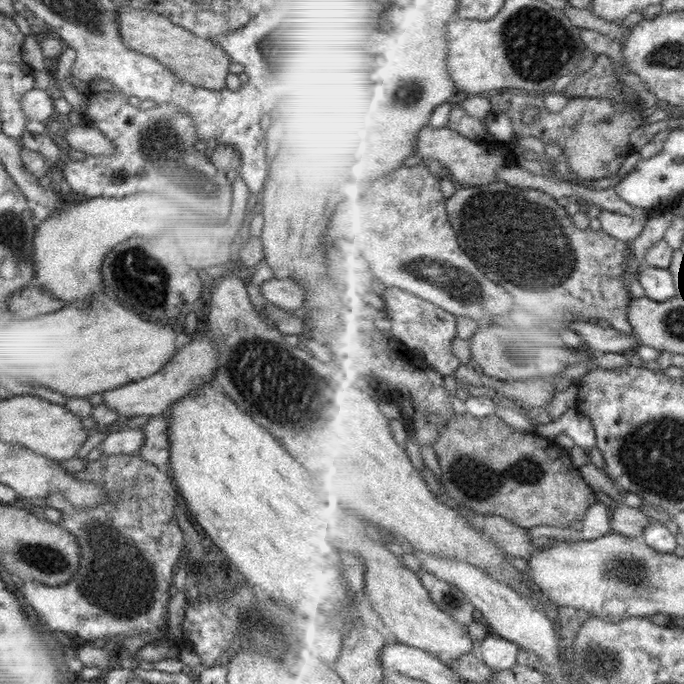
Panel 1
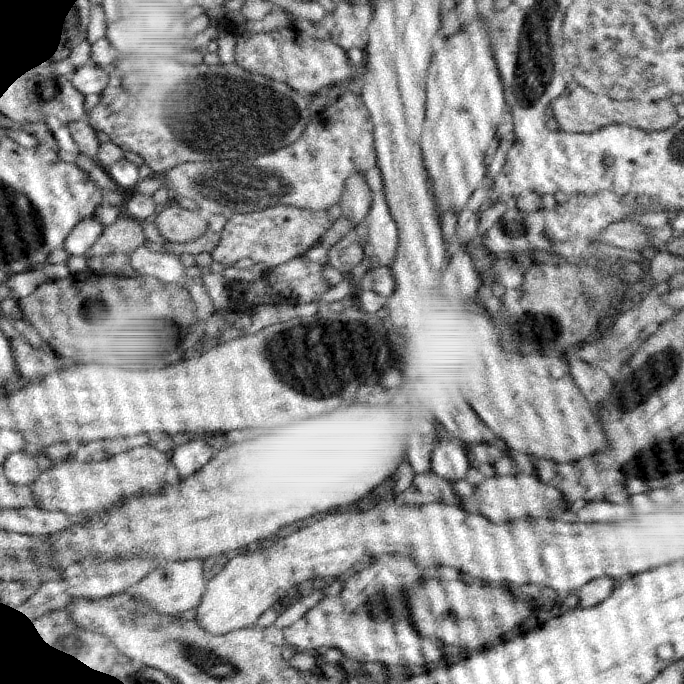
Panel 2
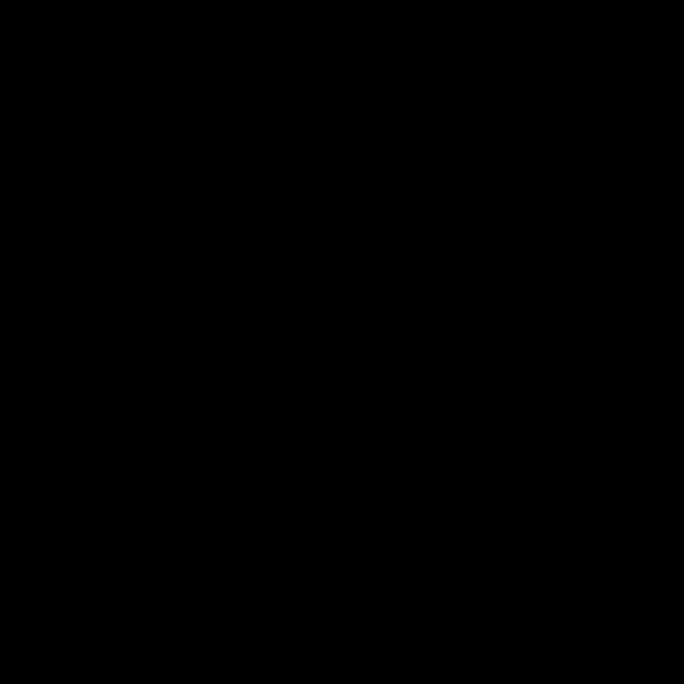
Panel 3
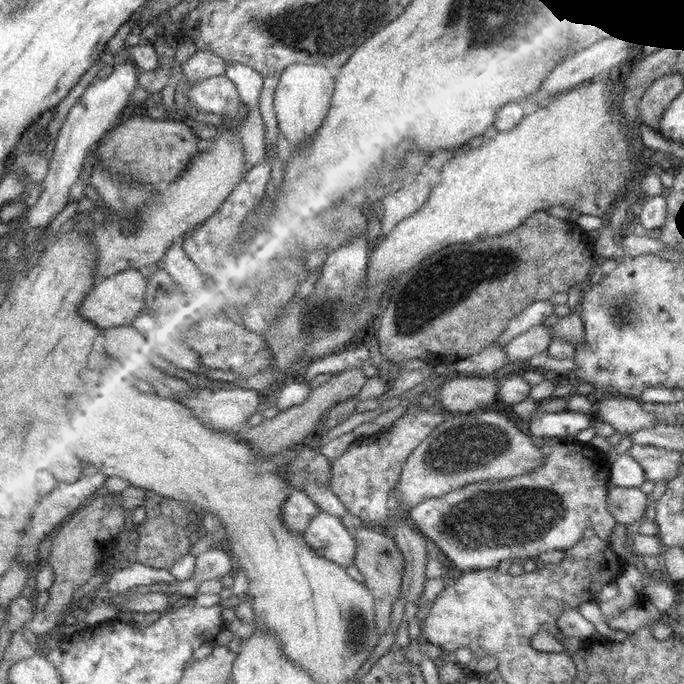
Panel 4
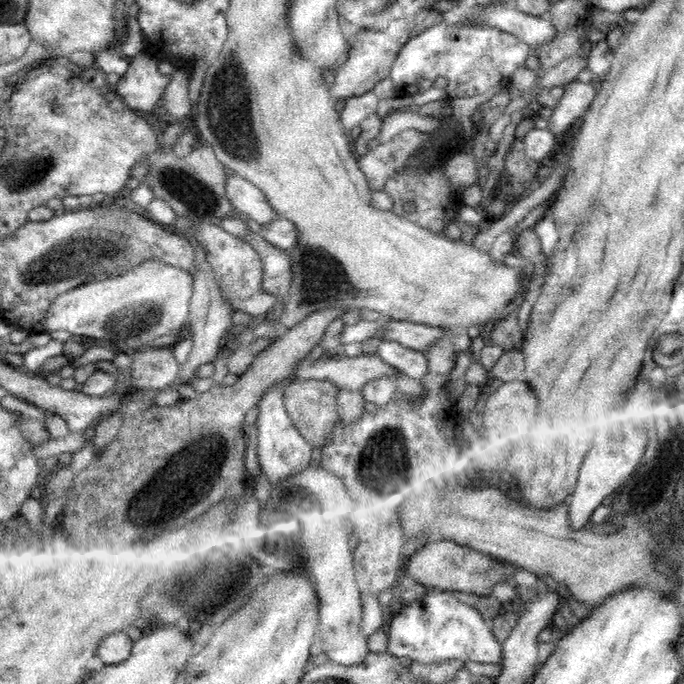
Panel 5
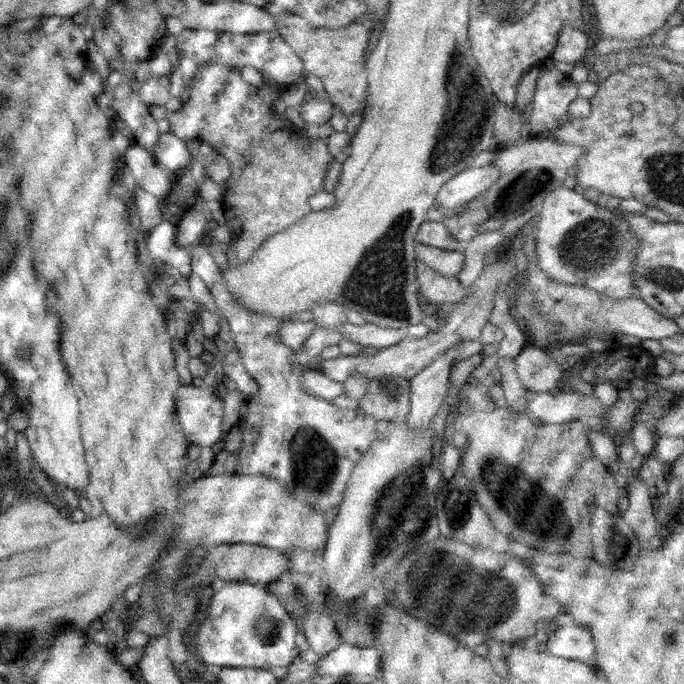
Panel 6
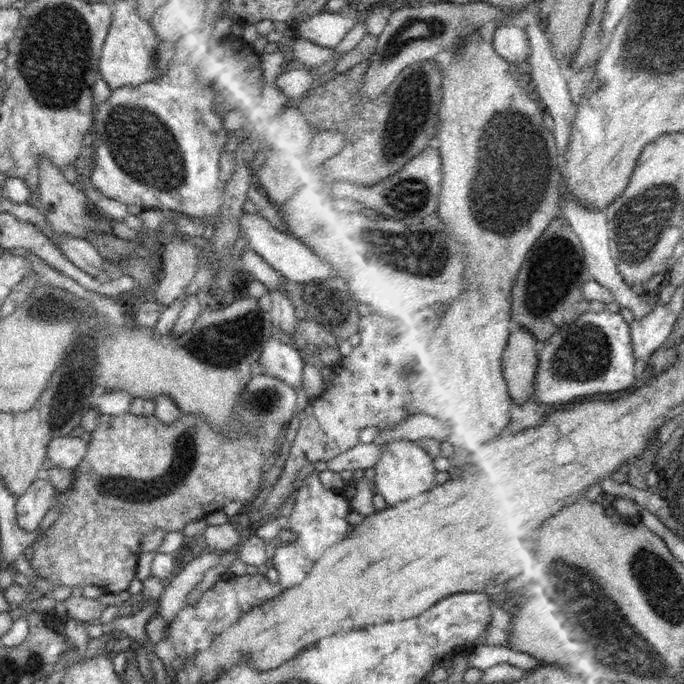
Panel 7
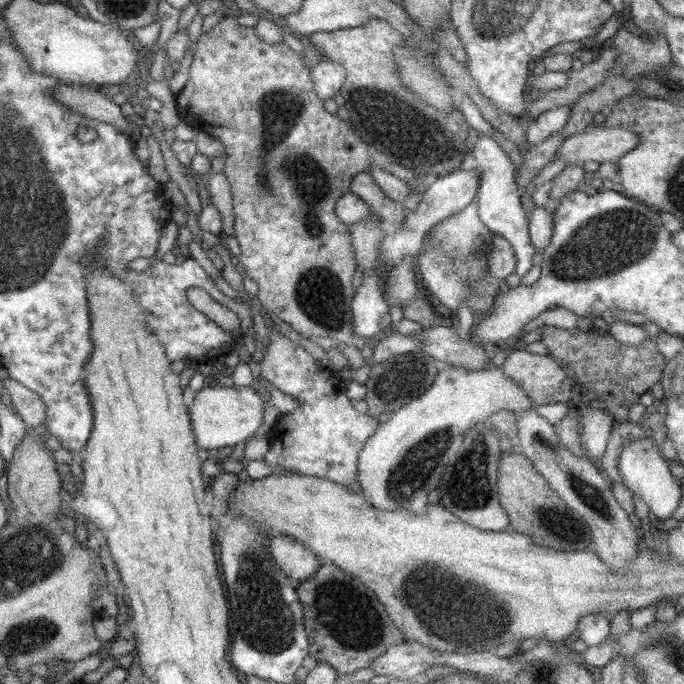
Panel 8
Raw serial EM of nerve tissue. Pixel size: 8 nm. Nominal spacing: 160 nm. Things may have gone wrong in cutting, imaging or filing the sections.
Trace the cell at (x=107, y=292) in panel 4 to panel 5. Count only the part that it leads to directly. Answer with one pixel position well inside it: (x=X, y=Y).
(x=508, y=413)

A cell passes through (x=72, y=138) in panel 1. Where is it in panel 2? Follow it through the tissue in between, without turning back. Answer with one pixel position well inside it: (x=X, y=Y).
(x=629, y=235)

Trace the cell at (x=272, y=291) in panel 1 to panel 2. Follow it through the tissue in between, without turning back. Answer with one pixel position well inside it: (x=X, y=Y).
(x=383, y=240)

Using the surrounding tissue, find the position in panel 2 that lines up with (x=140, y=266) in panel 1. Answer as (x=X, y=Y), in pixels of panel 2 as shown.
(x=542, y=322)

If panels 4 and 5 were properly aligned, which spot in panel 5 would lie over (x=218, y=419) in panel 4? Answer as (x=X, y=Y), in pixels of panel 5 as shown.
(x=395, y=315)

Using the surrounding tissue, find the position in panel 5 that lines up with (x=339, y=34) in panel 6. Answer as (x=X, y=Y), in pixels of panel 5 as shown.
(x=353, y=32)

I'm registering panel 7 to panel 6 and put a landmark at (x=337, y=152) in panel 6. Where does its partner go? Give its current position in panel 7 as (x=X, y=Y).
(x=117, y=422)

